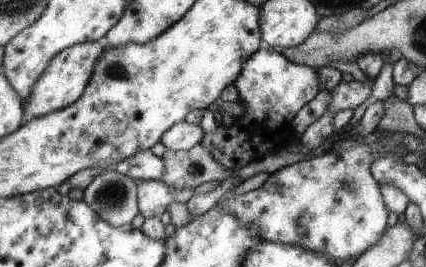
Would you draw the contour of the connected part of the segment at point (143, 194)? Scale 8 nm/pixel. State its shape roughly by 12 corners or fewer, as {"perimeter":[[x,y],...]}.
{"perimeter":[[162,181],[137,186],[144,218],[161,217],[173,202],[188,202],[192,189]]}

